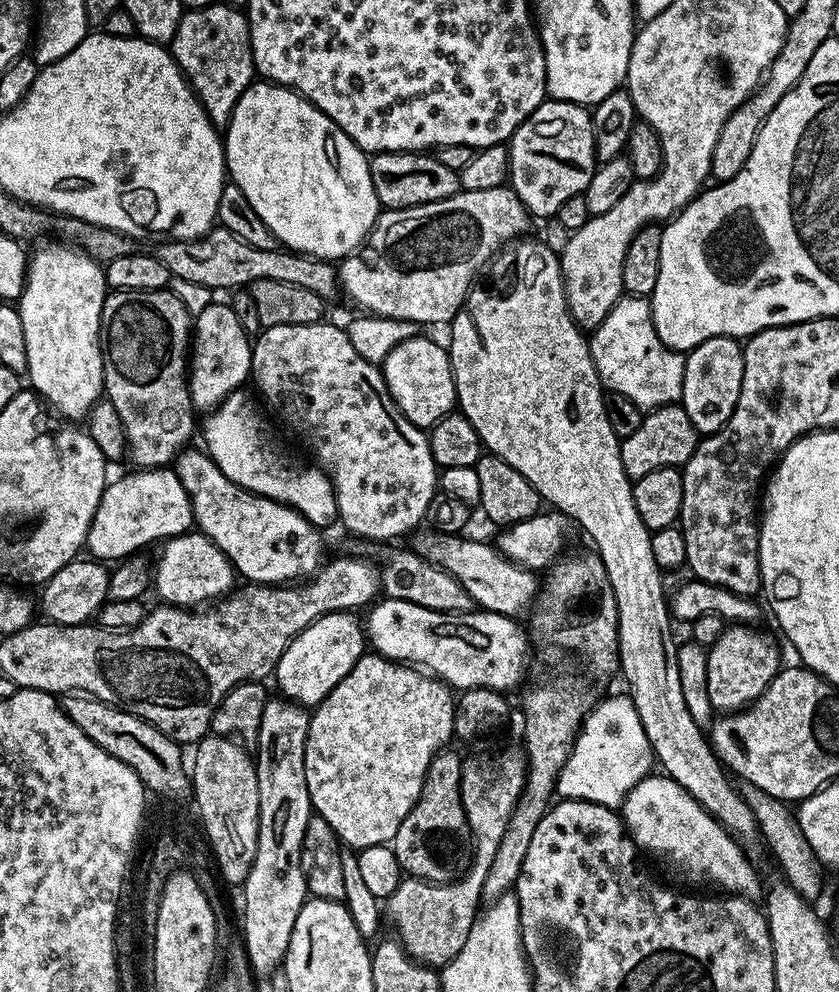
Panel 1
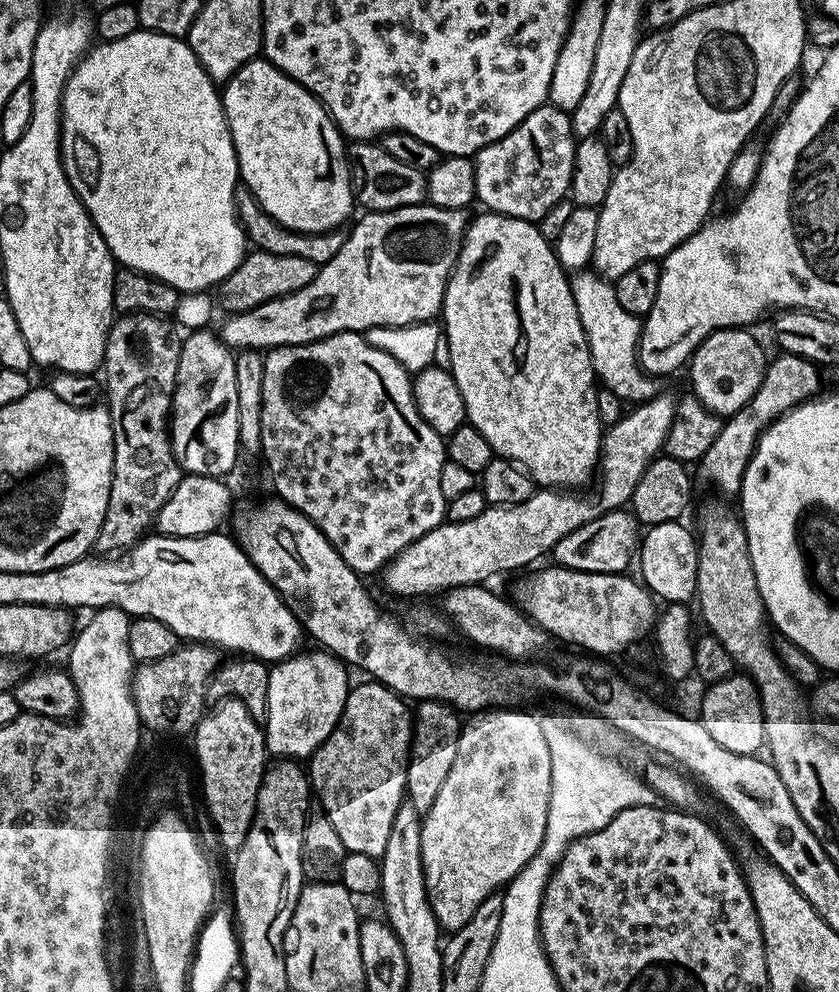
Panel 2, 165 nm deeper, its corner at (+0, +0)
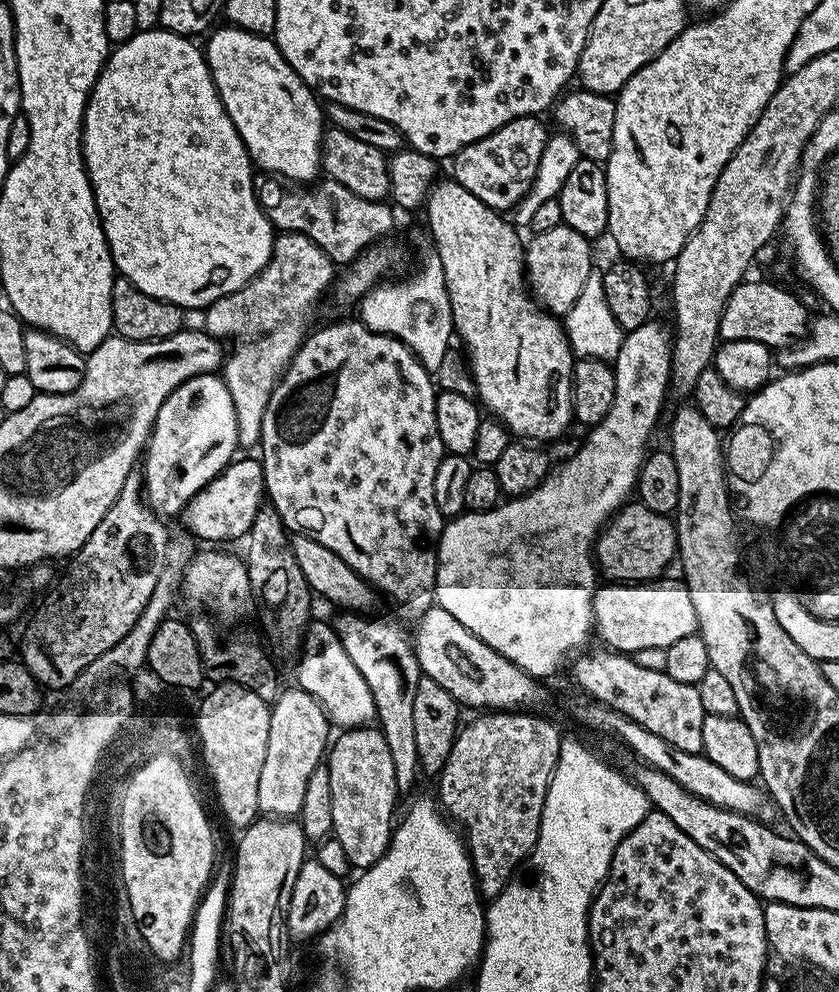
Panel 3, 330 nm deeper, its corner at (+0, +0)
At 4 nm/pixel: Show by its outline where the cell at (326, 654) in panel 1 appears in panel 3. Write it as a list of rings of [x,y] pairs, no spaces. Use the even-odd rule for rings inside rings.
[[[299,686],[285,687],[271,705],[270,742],[266,742],[266,762],[262,762],[262,774],[258,777],[258,806],[268,818],[296,818],[302,810],[302,797],[306,794],[306,781],[310,774],[321,767],[330,744],[330,721],[324,707],[313,696],[306,694]]]

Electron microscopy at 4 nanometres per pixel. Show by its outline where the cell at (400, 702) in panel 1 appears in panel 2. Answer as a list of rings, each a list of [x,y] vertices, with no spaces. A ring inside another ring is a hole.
[[[367,682],[349,687],[344,712],[336,728],[326,738],[320,749],[310,757],[310,788],[320,799],[322,814],[330,818],[330,826],[338,830],[338,838],[342,838],[342,846],[348,852],[357,852],[379,858],[386,850],[386,842],[390,838],[390,826],[394,826],[394,814],[398,814],[400,805],[405,803],[406,770],[408,754],[412,750],[412,725],[414,712],[399,696],[384,684]]]

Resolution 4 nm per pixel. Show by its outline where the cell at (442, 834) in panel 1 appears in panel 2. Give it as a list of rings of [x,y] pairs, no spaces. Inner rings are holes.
[[[421,700],[415,705],[412,750],[408,754],[404,783],[407,801],[412,803],[414,810],[423,814],[434,806],[434,798],[438,798],[438,786],[446,782],[446,774],[450,774],[450,766],[454,766],[454,754],[458,754],[461,731],[461,713],[452,705],[443,704],[440,700]]]

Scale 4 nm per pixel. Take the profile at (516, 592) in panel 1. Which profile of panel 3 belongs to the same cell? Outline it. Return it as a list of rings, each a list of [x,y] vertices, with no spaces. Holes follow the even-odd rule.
[[[608,582],[597,587],[592,599],[592,622],[595,635],[605,640],[607,647],[614,652],[635,654],[651,648],[666,649],[678,638],[697,635],[694,602],[690,602],[690,594],[683,583],[660,584],[664,582]]]

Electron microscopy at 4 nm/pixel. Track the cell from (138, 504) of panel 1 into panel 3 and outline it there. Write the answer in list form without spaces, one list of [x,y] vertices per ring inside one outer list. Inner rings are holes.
[[[233,459],[224,471],[188,502],[182,521],[200,540],[236,540],[247,537],[250,526],[265,503],[264,466],[259,459]]]

